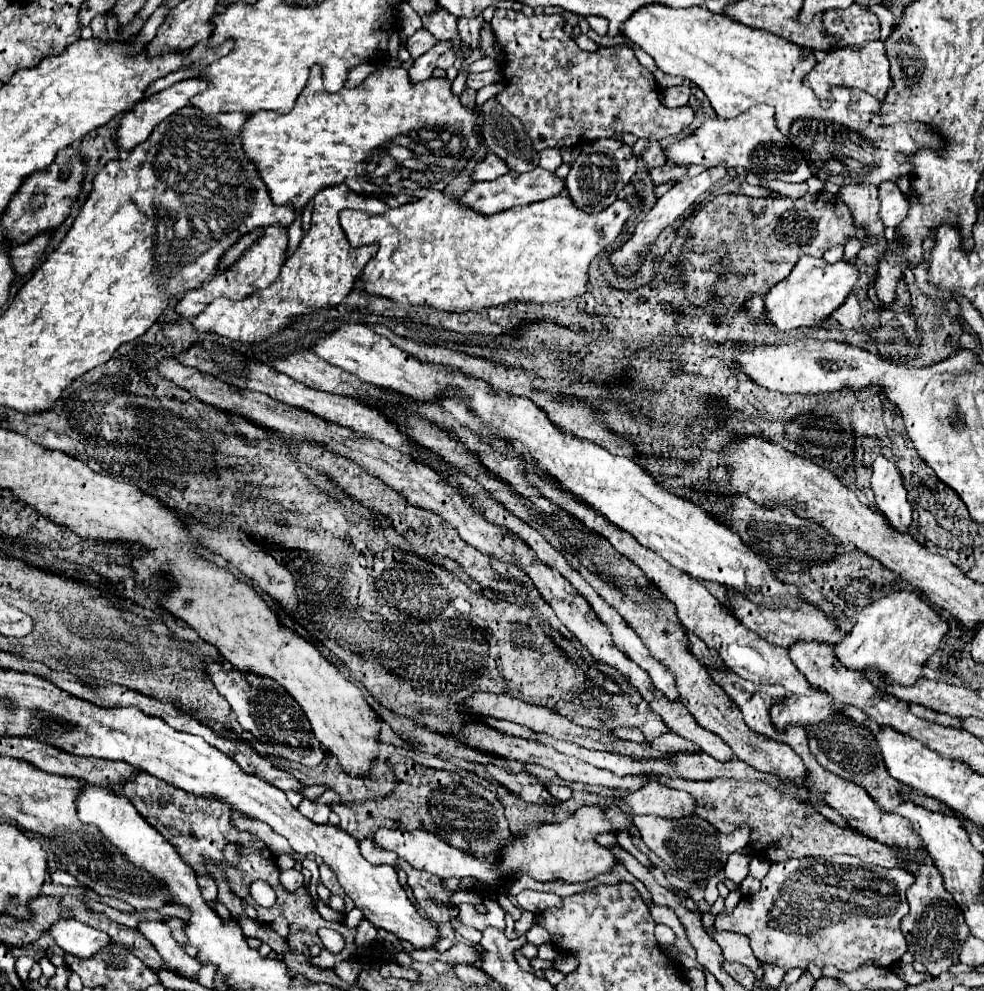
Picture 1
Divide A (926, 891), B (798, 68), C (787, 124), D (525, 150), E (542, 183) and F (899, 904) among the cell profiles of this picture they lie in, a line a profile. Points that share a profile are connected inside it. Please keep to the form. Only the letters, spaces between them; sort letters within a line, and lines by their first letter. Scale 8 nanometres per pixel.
A
B C
D
E
F

